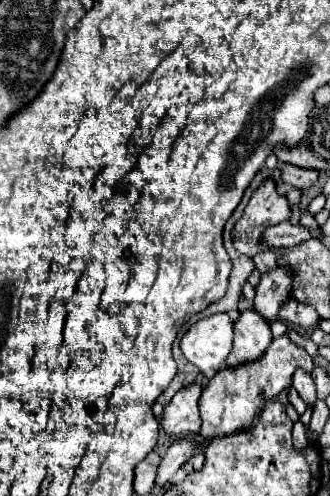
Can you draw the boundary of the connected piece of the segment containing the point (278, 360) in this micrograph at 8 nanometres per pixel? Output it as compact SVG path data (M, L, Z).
M284 335L280 339L274 339L268 351L258 361L236 367L236 371L234 369L228 371L226 367L218 371L210 379L210 385L202 391L200 397L200 417L202 417L200 437L204 441L210 441L214 437L226 437L250 429L256 421L256 415L262 411L264 403L292 385L292 375L296 369L312 373L314 369L312 357L306 353L304 347L296 345Z

